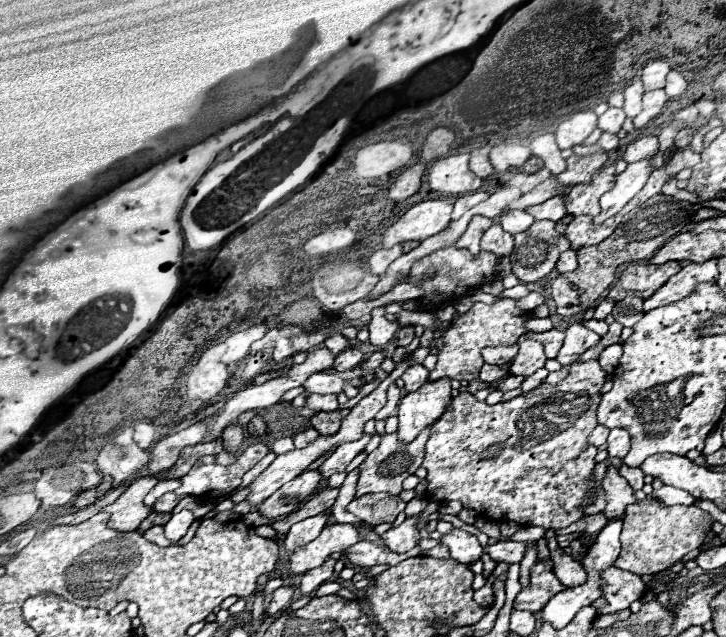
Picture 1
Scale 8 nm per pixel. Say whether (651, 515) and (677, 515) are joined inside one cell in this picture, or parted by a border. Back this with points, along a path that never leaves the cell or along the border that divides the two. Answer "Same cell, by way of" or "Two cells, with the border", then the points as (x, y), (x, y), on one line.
Same cell, by way of (654, 522)

